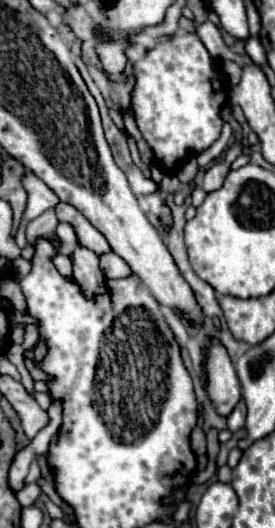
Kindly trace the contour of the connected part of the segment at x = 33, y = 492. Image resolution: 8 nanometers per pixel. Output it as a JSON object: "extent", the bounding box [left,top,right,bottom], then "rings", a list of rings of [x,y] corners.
{"extent":[17,483,41,507],"rings":[[[29,483],[29,485],[25,485],[25,487],[17,493],[19,503],[21,503],[23,507],[33,505],[33,503],[39,499],[39,495],[41,495],[41,487],[39,487],[39,483]]]}

